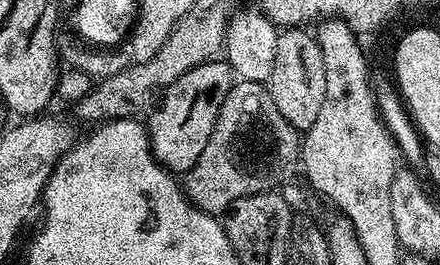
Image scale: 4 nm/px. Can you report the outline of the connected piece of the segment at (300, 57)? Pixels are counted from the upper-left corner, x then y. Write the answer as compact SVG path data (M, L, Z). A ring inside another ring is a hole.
M287 29L280 34L277 57L273 57L273 73L269 73L265 84L277 105L277 110L281 112L281 117L285 117L285 121L289 121L289 125L293 125L300 133L306 133L313 121L317 121L317 113L321 113L321 105L325 102L325 61L321 57L318 38L307 31L310 30Z

